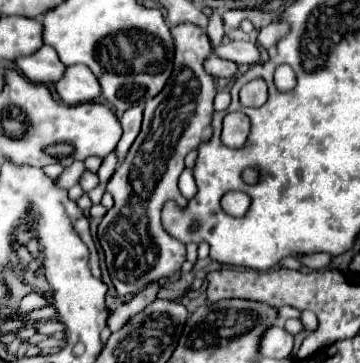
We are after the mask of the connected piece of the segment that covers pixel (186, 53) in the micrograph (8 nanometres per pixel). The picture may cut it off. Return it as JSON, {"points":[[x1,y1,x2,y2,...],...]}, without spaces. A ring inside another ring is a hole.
{"points":[[178,24,170,28,174,38,174,70,164,90,148,100,144,108,142,130,128,150,124,162,116,168,114,176,106,184,106,190,114,196,114,206,106,212,98,226,98,240,106,254,106,266,110,278,116,278,116,292,126,296,138,292,160,278,170,278,180,272,186,260,186,246,170,238,160,222,160,208,166,200,176,200,186,206,188,200,178,190,178,176,184,170,184,156,188,150,200,146,204,138,212,136,212,112,216,84,210,74,204,72,202,62,210,56,210,40,204,28,196,24],[164,154,172,154,164,170]]}

